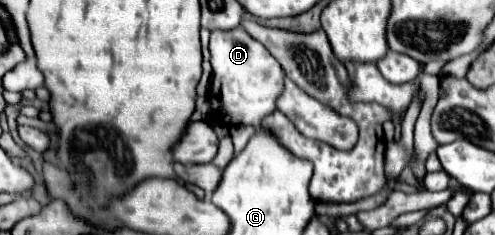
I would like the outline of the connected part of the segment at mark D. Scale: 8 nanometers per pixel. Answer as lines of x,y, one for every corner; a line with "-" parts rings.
236,27
232,31
212,31
210,55
214,69
210,85
212,111
226,125
252,125
258,129
262,117
268,117
276,111
276,99
278,93
282,93
284,81
282,67
242,27

